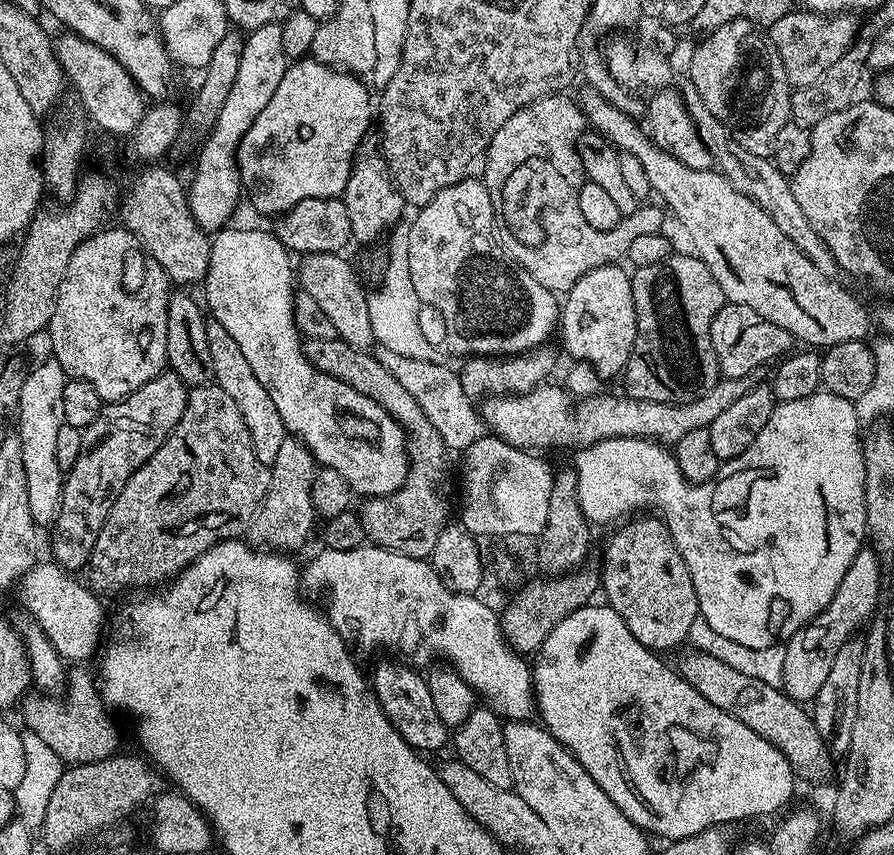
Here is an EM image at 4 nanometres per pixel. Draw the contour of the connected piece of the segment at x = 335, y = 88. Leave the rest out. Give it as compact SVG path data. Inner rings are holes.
M316 59L289 63L282 82L278 82L278 90L274 90L274 98L270 98L270 106L254 118L236 151L243 191L258 211L283 214L306 198L339 197L343 193L350 178L352 159L364 137L369 135L368 127L374 124L374 100L368 97L368 90L369 85L363 79L329 68Z

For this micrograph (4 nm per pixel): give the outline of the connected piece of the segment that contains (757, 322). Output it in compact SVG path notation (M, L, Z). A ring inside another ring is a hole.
M724 303L712 323L712 345L718 358L721 377L742 380L751 377L751 372L759 370L763 364L771 365L789 355L794 338L782 326L774 326L762 314L754 314L750 306Z

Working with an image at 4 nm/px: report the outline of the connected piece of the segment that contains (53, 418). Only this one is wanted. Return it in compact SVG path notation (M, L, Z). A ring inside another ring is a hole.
M47 358L41 364L31 365L28 368L28 377L24 379L22 384L22 394L20 395L20 407L18 409L18 417L20 416L20 429L18 429L18 435L22 442L22 463L26 466L26 491L30 493L30 514L36 520L37 525L44 526L44 524L51 525L55 521L58 510L60 509L60 495L64 489L64 477L65 473L61 472L58 466L58 457L55 456L55 452L58 451L58 430L62 430L64 425L64 415L62 414L62 390L64 389L64 381L66 379L66 373L64 367L58 363L55 358Z

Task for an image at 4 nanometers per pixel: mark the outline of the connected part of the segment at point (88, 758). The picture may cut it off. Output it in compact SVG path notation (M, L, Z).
M76 672L67 677L66 688L68 686L68 697L65 700L55 700L52 694L36 694L40 696L25 695L22 700L22 708L24 704L24 720L27 731L38 734L38 738L42 738L42 742L46 742L46 746L50 746L50 750L54 750L54 754L58 754L58 758L64 761L65 765L89 764L90 762L98 762L104 760L107 756L113 755L117 751L116 748L120 744L120 736L116 733L116 724L108 717L108 712L104 709L105 701L102 699L97 681L88 672Z

